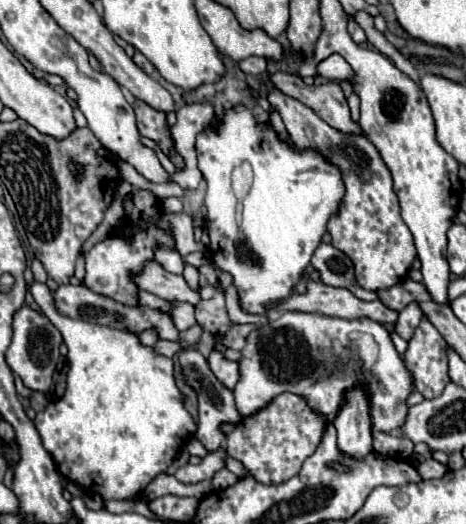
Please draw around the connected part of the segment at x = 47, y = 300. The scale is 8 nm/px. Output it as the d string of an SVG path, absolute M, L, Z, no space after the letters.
M29 268L25 270L25 282L33 300L63 334L63 340L69 348L67 392L63 398L49 402L49 406L43 412L37 412L35 418L35 428L45 450L53 456L59 472L79 484L83 492L101 494L105 500L131 500L141 496L145 486L159 472L165 472L169 468L183 442L191 440L197 430L195 420L183 406L185 396L177 388L173 360L157 354L151 346L143 346L139 342L139 336L129 330L59 318L59 314L51 310L51 292L47 284L35 282Z

